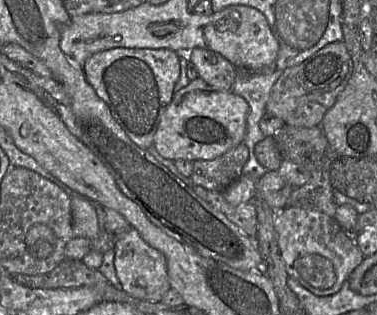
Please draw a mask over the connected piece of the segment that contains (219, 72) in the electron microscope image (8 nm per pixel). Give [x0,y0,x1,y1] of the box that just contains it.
[189,48,237,91]

